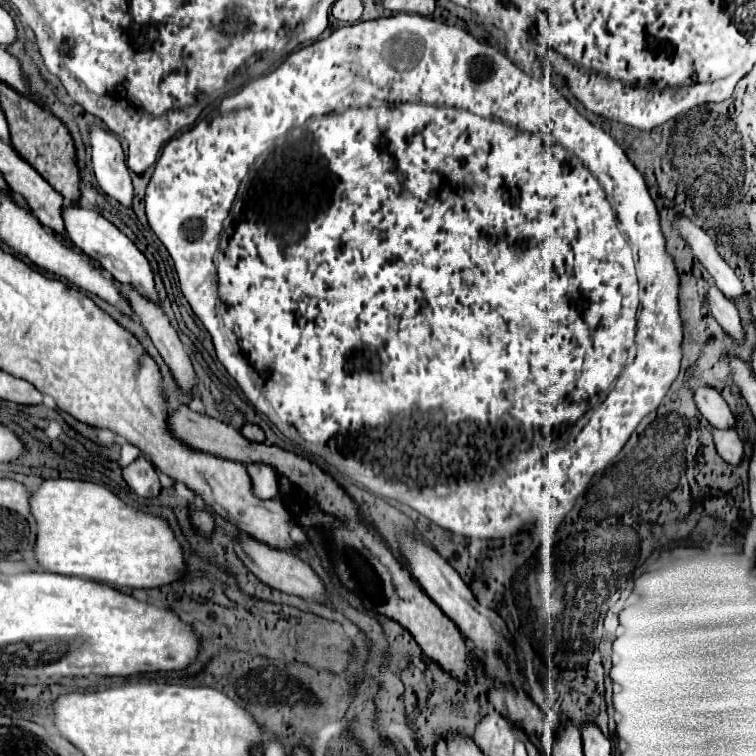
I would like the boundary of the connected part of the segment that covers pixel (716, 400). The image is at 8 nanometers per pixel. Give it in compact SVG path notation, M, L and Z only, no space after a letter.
M695 388L695 402L701 414L715 426L715 428L735 428L737 420L729 408L729 404L723 400L723 396L713 388Z

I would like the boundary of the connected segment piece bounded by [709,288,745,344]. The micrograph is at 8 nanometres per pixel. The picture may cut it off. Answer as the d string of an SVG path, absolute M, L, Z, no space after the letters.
M711 288L709 290L709 306L711 306L711 312L713 312L715 320L721 324L721 328L733 338L733 342L741 344L745 340L745 332L743 332L741 318L739 318L739 312L737 312L735 304L729 302L719 292L719 288Z

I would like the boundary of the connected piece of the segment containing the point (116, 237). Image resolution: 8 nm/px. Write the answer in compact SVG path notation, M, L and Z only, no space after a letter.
M63 206L61 208L61 216L65 222L65 230L71 238L71 242L85 252L89 258L97 260L101 264L101 268L113 276L113 280L117 280L119 284L129 284L139 288L145 296L149 296L151 300L157 300L155 294L155 282L153 282L153 272L151 266L147 262L147 258L135 248L135 244L117 228L113 226L107 218L103 218L97 210L91 208L79 208L79 206Z

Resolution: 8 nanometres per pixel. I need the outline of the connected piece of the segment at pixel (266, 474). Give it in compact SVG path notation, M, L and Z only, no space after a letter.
M249 464L247 466L249 470L249 476L253 480L253 488L255 488L255 494L259 498L275 498L277 492L279 492L279 474L277 470L267 464Z

